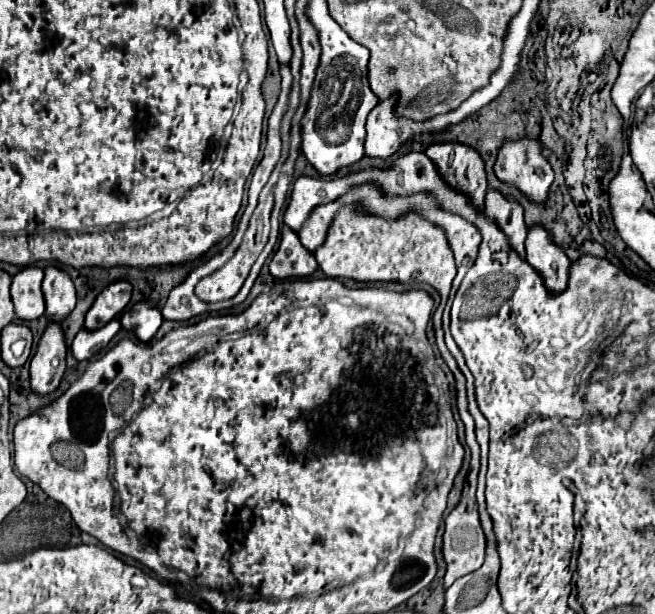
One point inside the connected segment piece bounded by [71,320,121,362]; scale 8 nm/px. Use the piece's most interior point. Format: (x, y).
(87, 344)

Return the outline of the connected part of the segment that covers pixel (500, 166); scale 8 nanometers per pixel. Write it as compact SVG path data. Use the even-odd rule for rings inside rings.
M523 138L505 142L495 162L495 176L501 182L513 184L535 204L545 204L549 200L553 170L541 154L539 140Z

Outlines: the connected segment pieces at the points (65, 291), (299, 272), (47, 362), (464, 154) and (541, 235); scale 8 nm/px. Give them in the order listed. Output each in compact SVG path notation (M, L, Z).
M45 268L43 296L45 316L49 318L49 322L63 322L75 308L75 286L67 272L59 268Z
M283 226L281 244L269 262L271 276L277 280L303 278L311 276L317 268L319 266L315 262L315 256L301 246L299 236L293 234L293 230L287 230L287 226Z
M47 326L31 360L31 390L35 394L43 396L59 388L65 372L65 352L61 326Z
M433 144L425 154L435 162L439 176L449 182L453 190L469 196L473 208L483 208L487 194L485 164L473 148L465 144Z
M533 226L525 240L527 262L543 278L545 288L551 294L561 294L569 280L569 260L565 252L553 246L551 234L541 226Z

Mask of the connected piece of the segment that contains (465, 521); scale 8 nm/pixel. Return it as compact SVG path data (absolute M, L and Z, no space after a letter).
M433 320L433 330L435 330L435 336L437 336L437 348L441 352L441 358L445 360L445 364L449 366L449 370L453 372L455 376L455 404L457 404L457 410L459 410L459 416L465 424L465 442L471 450L471 468L469 468L469 474L467 474L467 484L463 488L463 496L461 496L461 502L459 506L445 518L445 532L443 532L443 546L441 546L441 552L443 552L443 558L445 558L445 564L447 564L447 570L445 570L445 580L443 580L443 586L449 588L457 578L461 576L467 576L471 572L475 572L477 568L481 568L483 564L483 558L485 558L485 534L481 530L481 524L479 524L479 514L477 514L477 502L475 502L475 488L477 488L477 474L479 474L479 444L475 440L475 424L473 424L473 418L467 414L467 398L465 398L465 378L463 374L459 372L453 356L449 354L449 350L445 348L445 342L443 342L443 330L441 330L441 320Z

